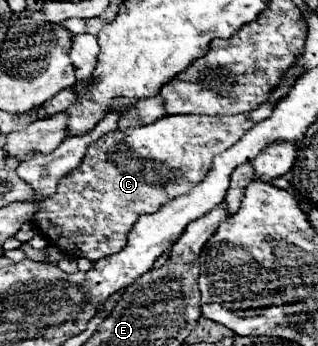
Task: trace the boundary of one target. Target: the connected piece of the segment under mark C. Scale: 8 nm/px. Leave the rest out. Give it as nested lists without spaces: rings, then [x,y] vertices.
[[[263,103],[259,109],[239,115],[167,115],[151,125],[127,131],[109,131],[87,147],[81,165],[59,181],[57,191],[49,199],[37,203],[33,223],[51,245],[59,247],[71,259],[85,257],[89,261],[99,261],[107,255],[119,253],[125,247],[129,229],[135,225],[141,213],[155,213],[169,199],[179,197],[193,185],[201,183],[211,167],[213,157],[235,145],[255,123],[265,121],[271,111],[271,103]]]

